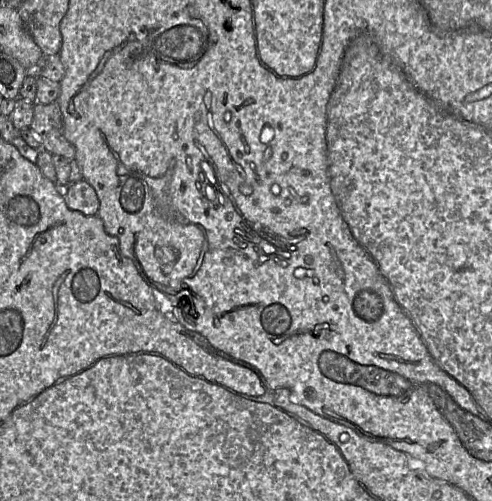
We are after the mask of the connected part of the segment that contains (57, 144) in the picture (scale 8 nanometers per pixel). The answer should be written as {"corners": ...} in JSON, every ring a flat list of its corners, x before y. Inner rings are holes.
{"corners":[[57,102,35,103,30,128,40,136,43,150,67,160,75,158,75,148,64,135,62,113]]}

